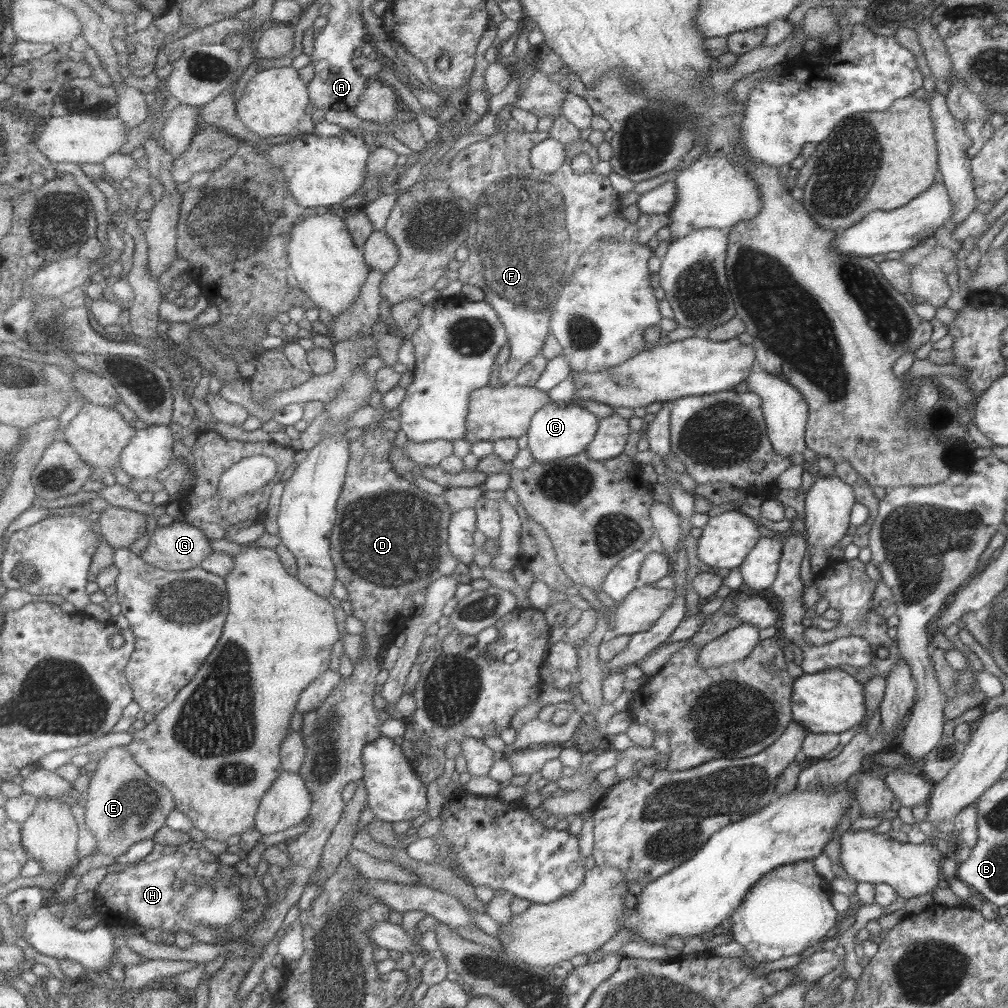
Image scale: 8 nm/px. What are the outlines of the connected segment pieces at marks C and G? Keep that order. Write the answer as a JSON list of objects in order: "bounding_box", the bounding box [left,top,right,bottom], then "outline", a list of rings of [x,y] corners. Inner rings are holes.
[{"bounding_box":[526,401,598,463],"outline":[[[571,401],[550,402],[541,407],[530,420],[526,432],[527,446],[535,463],[552,462],[584,452],[597,430],[598,419]]]},{"bounding_box":[141,520,212,572],"outline":[[[183,520],[156,529],[141,556],[157,568],[181,572],[199,566],[212,552],[206,532]]]}]

